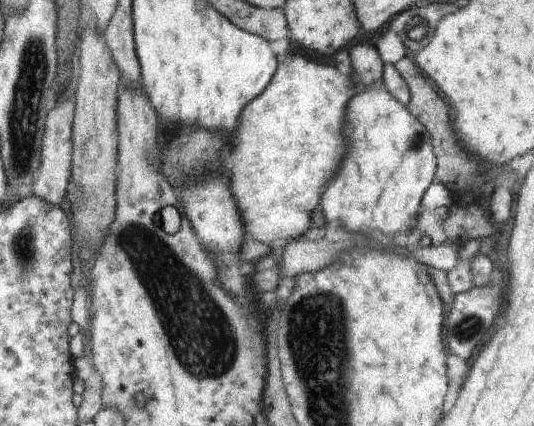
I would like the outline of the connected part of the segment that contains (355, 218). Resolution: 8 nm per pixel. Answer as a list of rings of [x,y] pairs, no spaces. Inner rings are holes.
[[[382,84],[377,88],[360,89],[348,106],[348,129],[345,138],[349,139],[348,156],[342,160],[342,166],[336,176],[324,186],[320,194],[320,208],[328,221],[342,223],[356,232],[370,232],[378,238],[389,241],[389,236],[408,230],[412,220],[420,210],[424,190],[428,190],[434,178],[436,159],[431,145],[430,133],[420,124],[407,106],[402,104]]]

